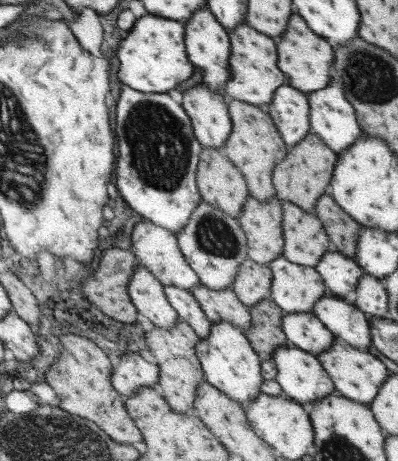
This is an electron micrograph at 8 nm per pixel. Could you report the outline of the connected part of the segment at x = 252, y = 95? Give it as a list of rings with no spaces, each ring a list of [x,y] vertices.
[[[244,22],[228,30],[227,36],[230,42],[230,57],[228,57],[230,79],[222,87],[224,95],[251,106],[264,108],[270,103],[276,87],[284,85],[287,80],[286,75],[276,67],[277,53],[274,39],[258,33]]]

